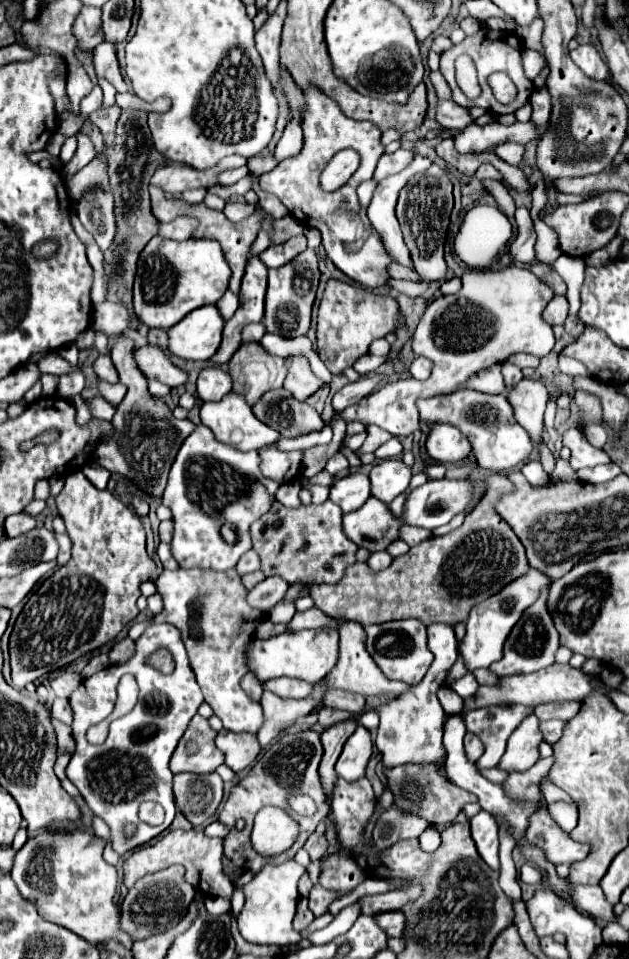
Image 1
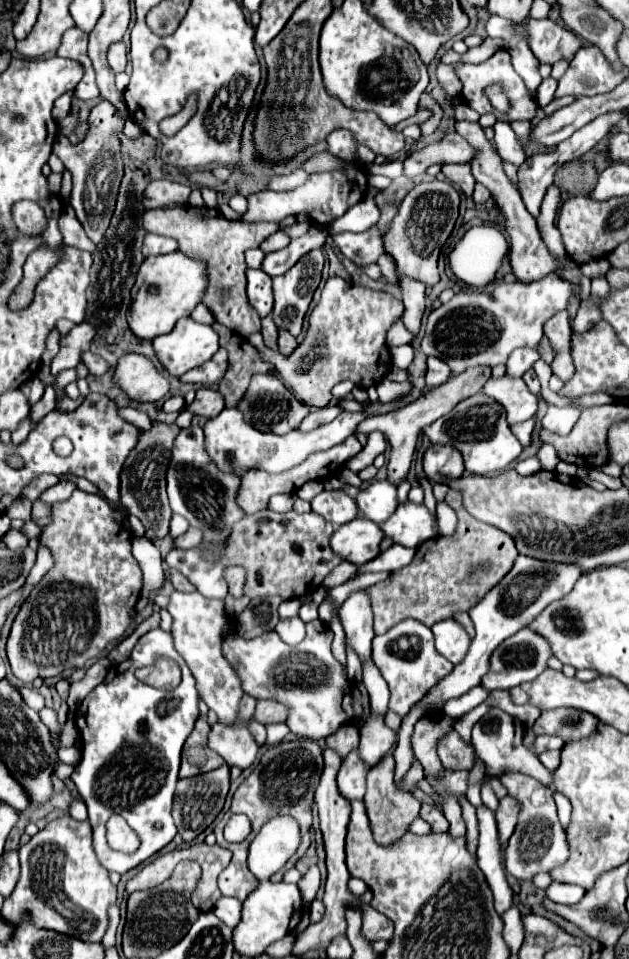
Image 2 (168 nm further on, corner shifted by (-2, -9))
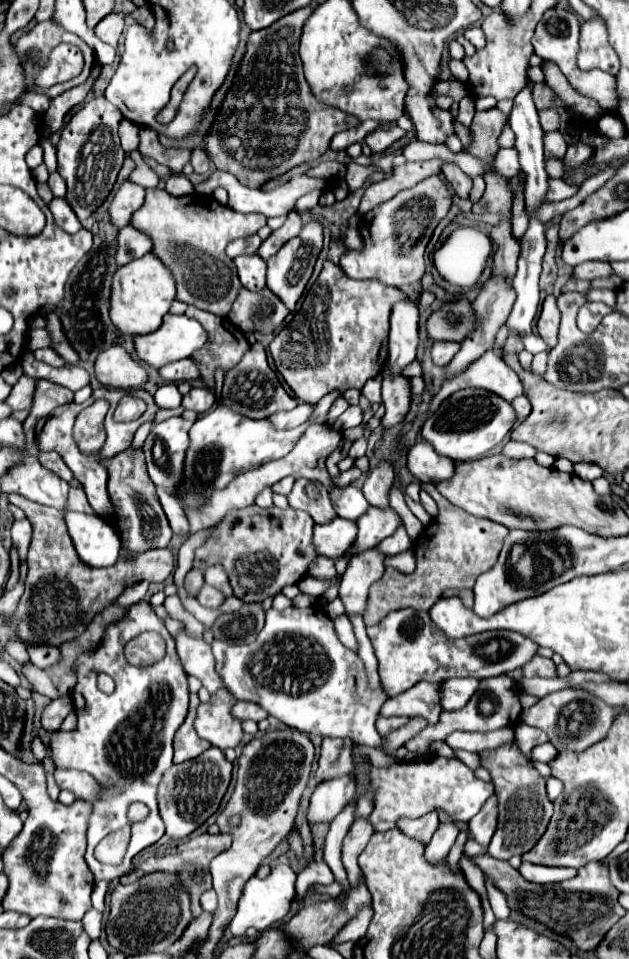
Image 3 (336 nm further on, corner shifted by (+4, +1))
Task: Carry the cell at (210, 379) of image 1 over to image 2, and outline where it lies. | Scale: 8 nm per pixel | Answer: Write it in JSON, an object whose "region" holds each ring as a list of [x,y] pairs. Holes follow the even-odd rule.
{"region":[[[199,388],[197,390],[197,396],[193,400],[191,406],[187,406],[193,414],[199,414],[199,416],[205,416],[205,418],[213,418],[217,416],[223,408],[225,408],[225,398],[223,394],[217,390],[217,388]]]}

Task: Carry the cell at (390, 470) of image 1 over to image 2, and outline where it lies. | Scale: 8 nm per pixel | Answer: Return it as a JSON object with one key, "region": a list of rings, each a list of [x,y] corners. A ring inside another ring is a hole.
{"region":[[[371,480],[357,494],[357,506],[365,518],[383,524],[397,508],[397,486],[389,480]]]}

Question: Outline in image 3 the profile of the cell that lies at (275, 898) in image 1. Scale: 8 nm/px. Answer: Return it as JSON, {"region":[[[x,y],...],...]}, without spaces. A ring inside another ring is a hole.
{"region":[[[275,866],[269,874],[269,878],[261,880],[257,876],[253,876],[247,884],[245,884],[245,890],[243,890],[243,896],[239,900],[239,908],[237,908],[237,914],[235,918],[231,920],[229,928],[233,932],[233,936],[243,936],[247,928],[257,928],[259,932],[263,932],[265,928],[269,928],[271,924],[275,924],[277,920],[285,918],[291,910],[291,902],[295,898],[295,880],[297,880],[297,874],[289,868],[289,866]]]}

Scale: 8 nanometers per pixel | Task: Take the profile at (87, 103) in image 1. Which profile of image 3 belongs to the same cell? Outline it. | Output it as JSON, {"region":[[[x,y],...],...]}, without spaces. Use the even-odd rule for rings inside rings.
{"region":[[[103,96],[89,100],[83,108],[79,108],[67,126],[61,130],[61,140],[57,144],[57,172],[67,182],[67,202],[71,204],[73,212],[79,220],[89,218],[95,208],[103,204],[103,200],[109,196],[117,174],[121,170],[121,164],[125,160],[125,152],[119,144],[117,128],[121,122],[121,112],[107,102]],[[87,142],[93,142],[91,152],[83,150]]]}

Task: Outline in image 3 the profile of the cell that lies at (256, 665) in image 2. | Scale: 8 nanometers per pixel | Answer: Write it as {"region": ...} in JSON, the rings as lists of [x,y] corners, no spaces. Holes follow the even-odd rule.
{"region":[[[317,606],[309,608],[287,608],[277,612],[269,608],[265,612],[265,626],[257,634],[257,640],[251,644],[227,644],[221,640],[213,640],[213,656],[215,656],[215,670],[223,680],[223,688],[227,688],[237,700],[255,702],[265,708],[271,716],[279,718],[283,724],[297,728],[305,734],[317,736],[339,736],[351,738],[353,742],[373,746],[389,756],[403,760],[407,756],[405,746],[395,751],[382,747],[381,736],[375,730],[375,718],[383,702],[387,700],[387,692],[383,686],[371,688],[367,670],[363,660],[349,648],[345,648],[339,638],[335,636],[331,618]]]}

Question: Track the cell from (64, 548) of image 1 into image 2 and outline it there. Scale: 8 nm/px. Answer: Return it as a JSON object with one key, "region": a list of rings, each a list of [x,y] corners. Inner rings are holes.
{"region":[[[39,546],[37,562],[35,562],[35,566],[33,566],[33,570],[31,570],[29,578],[27,578],[27,584],[35,584],[35,580],[41,580],[53,566],[55,566],[55,560],[53,560],[51,550],[47,546]]]}

